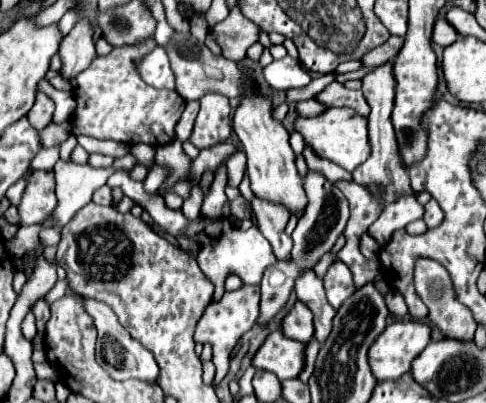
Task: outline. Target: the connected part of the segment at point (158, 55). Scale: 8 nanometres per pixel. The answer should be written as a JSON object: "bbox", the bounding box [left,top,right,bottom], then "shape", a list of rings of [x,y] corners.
{"bbox":[138,46,176,90],"shape":[[[160,46],[156,50],[152,50],[152,54],[142,58],[142,62],[138,64],[138,70],[146,84],[150,84],[154,88],[176,90],[176,76],[172,74],[168,56]]]}

